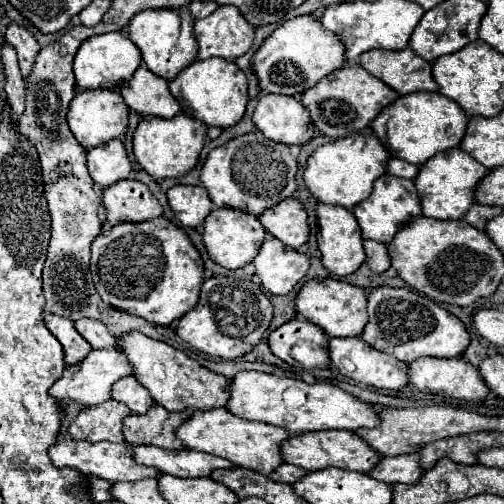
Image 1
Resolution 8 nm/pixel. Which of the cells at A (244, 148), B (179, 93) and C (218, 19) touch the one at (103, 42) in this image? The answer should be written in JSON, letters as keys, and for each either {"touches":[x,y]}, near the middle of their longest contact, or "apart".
{"A":"apart","B":"apart","C":"apart"}

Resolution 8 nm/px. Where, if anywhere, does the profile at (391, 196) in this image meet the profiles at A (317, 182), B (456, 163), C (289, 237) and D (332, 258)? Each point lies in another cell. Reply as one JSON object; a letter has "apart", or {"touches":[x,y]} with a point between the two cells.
{"A":{"touches":[371,190]},"B":{"touches":[418,196]},"C":"apart","D":{"touches":[357,223]}}

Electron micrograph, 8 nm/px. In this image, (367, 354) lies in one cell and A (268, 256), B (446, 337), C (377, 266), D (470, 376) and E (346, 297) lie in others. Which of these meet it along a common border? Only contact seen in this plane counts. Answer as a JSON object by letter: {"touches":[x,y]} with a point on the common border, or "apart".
{"A":"apart","B":{"touches":[383,351]},"C":"apart","D":{"touches":[407,376]},"E":{"touches":[345,337]}}

